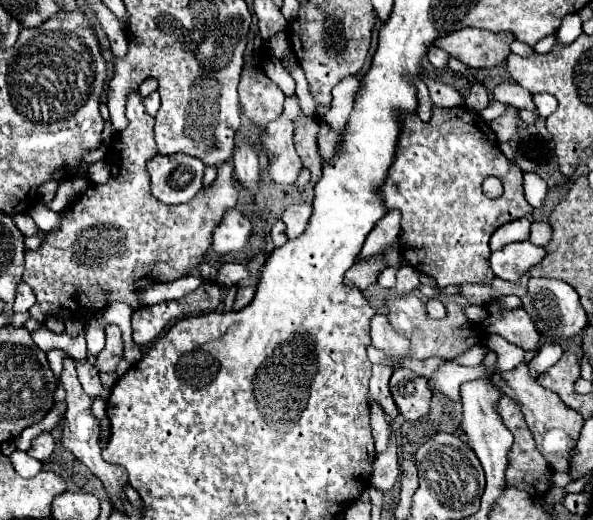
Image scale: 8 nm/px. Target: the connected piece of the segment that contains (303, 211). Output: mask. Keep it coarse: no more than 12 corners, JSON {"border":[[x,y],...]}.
{"border":[[310,202],[292,204],[284,210],[288,238],[296,238],[312,214]]}

